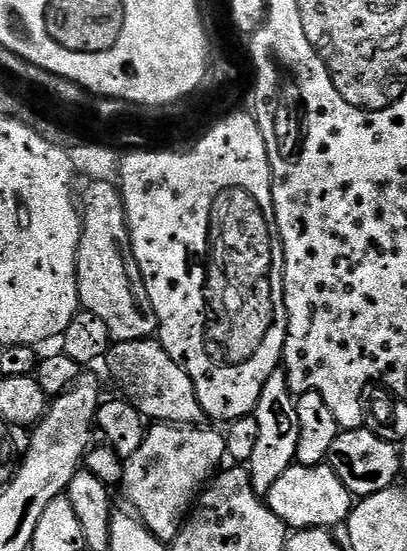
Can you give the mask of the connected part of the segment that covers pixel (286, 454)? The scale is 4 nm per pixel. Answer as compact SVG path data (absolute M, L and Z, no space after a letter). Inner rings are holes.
M278 369L274 371L271 377L267 377L267 381L263 385L263 393L259 393L255 418L259 425L259 441L255 441L255 453L251 453L247 470L249 472L249 483L253 487L253 492L256 495L265 497L268 496L271 485L275 485L275 481L279 481L279 477L283 477L283 473L287 473L287 469L294 466L297 457L297 446L299 445L297 400L292 389L289 387L284 370Z

